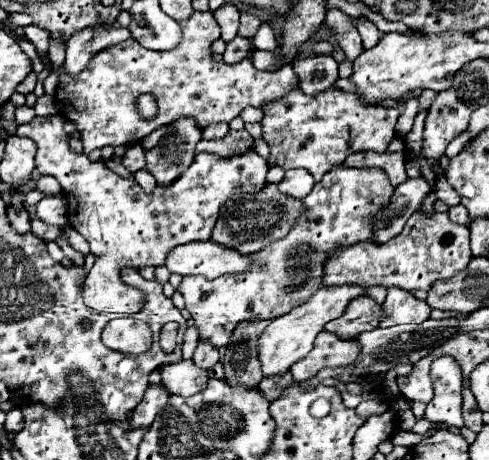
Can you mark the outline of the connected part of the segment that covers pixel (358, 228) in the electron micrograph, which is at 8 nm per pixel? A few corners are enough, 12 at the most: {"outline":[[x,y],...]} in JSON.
{"outline":[[336,165],[250,271],[178,291],[200,341],[272,319],[318,287],[326,253],[368,241],[394,187]]}

